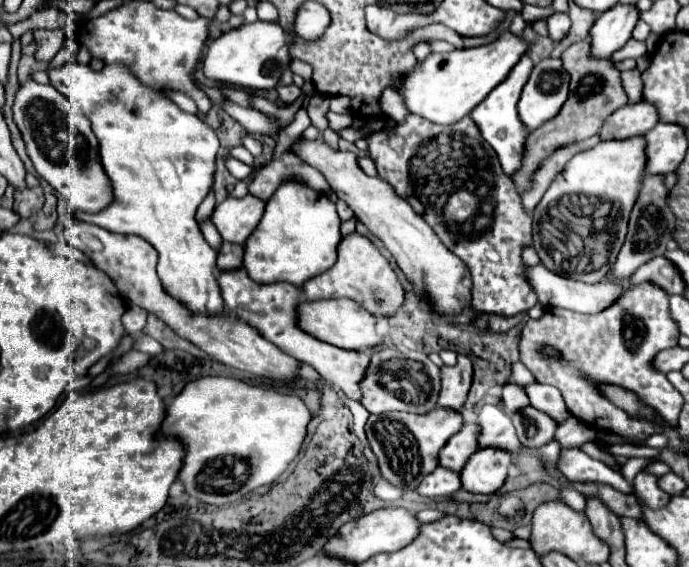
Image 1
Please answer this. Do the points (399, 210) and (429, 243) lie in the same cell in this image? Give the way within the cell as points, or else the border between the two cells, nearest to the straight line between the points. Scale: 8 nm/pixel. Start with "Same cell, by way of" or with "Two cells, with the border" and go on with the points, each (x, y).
Same cell, by way of (406, 227)

